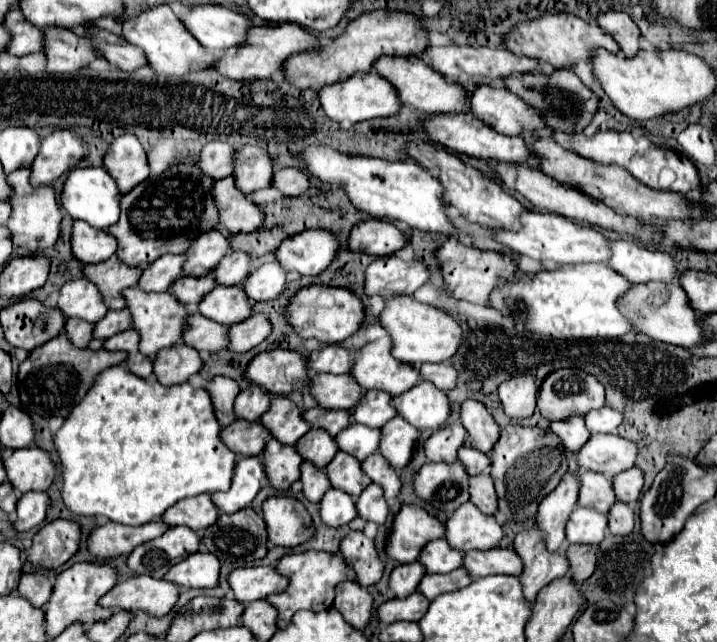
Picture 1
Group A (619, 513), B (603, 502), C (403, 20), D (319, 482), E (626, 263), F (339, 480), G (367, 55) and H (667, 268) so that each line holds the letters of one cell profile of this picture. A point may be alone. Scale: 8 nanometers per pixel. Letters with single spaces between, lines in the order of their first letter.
A
B
C G
D
E H
F

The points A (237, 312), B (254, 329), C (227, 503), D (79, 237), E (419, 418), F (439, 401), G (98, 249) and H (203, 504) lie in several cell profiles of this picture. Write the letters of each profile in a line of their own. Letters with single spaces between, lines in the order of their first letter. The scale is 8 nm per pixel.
A
B
C
D G
E F
H

